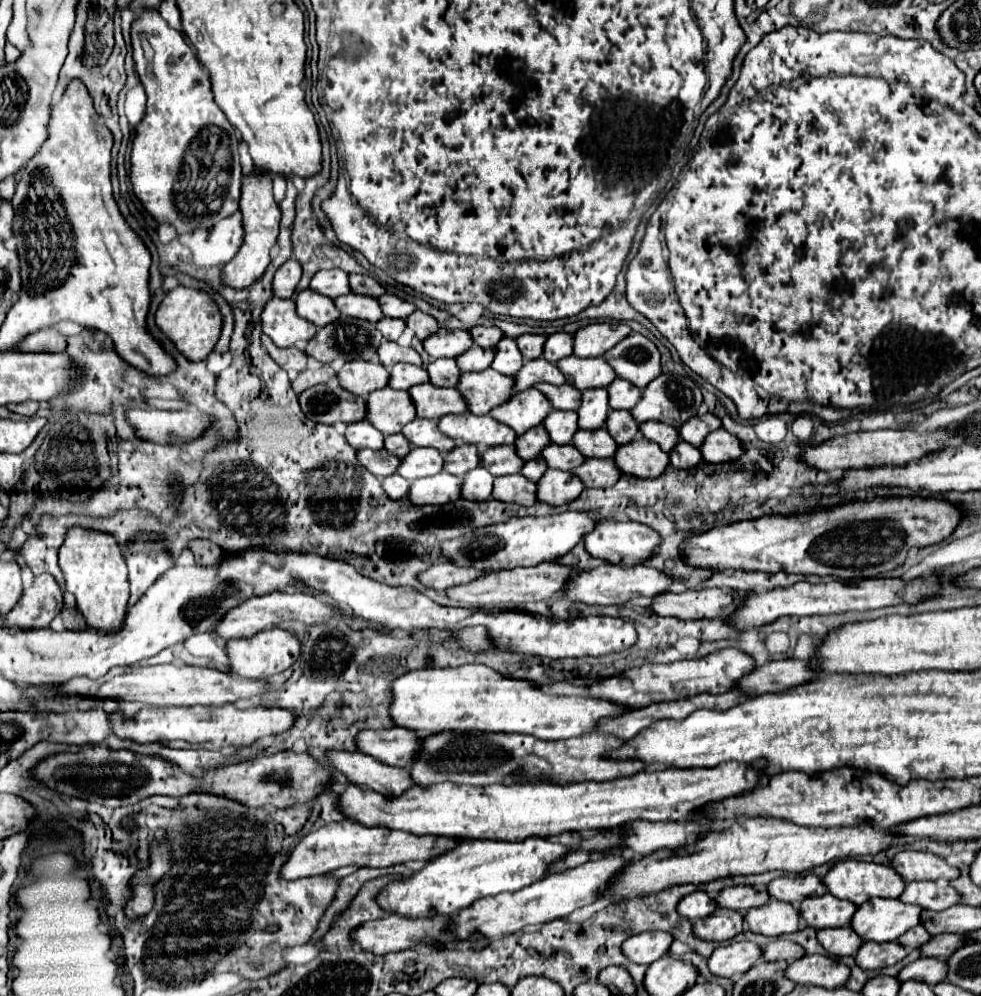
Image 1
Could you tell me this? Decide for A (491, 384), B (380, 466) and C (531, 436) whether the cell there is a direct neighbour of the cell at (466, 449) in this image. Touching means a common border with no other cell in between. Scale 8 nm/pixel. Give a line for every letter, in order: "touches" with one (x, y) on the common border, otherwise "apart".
A: apart
B: apart
C: apart

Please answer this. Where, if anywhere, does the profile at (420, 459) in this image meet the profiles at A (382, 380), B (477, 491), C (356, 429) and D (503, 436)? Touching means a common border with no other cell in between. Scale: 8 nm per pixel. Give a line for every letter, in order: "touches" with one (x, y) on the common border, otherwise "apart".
A: apart
B: apart
C: apart
D: apart

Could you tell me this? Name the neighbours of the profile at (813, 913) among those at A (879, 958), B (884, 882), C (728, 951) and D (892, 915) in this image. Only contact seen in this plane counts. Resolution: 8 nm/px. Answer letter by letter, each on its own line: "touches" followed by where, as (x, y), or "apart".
A: apart
B: touches (842, 899)
C: apart
D: touches (852, 916)

